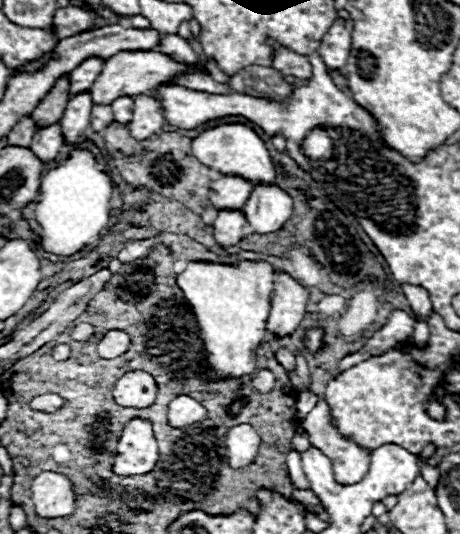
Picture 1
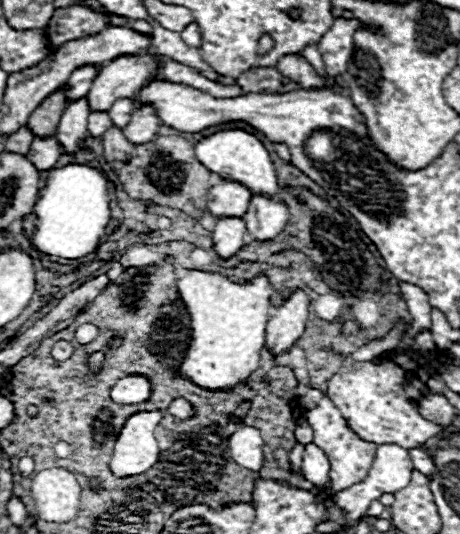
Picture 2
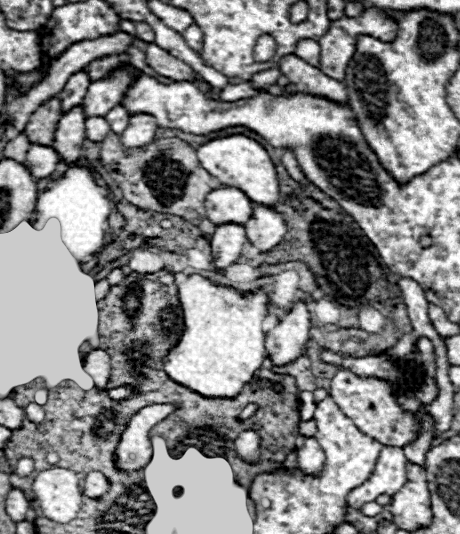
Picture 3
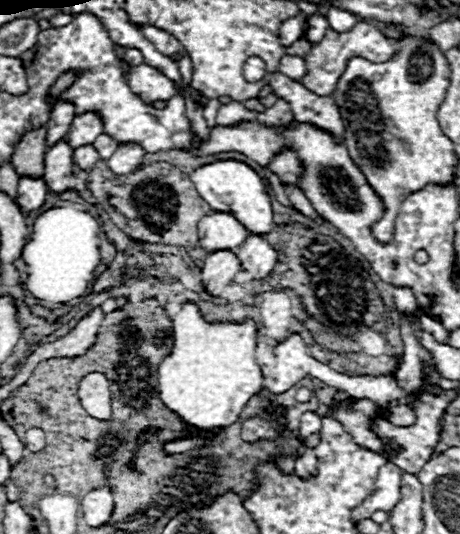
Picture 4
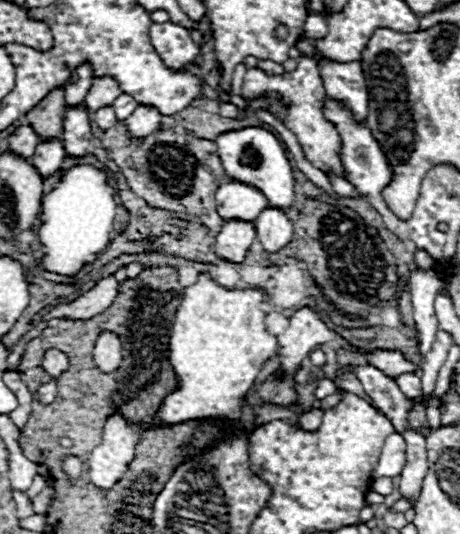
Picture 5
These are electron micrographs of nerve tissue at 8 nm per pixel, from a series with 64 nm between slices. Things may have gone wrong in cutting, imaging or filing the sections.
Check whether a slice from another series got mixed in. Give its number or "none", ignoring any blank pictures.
none

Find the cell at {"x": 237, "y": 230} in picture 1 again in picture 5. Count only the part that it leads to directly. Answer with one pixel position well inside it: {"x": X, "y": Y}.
{"x": 233, "y": 243}

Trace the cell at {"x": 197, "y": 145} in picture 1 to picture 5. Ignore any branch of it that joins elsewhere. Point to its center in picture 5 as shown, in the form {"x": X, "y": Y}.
{"x": 252, "y": 155}

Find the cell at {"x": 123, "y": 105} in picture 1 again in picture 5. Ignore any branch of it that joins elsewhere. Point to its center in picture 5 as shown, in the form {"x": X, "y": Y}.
{"x": 124, "y": 107}

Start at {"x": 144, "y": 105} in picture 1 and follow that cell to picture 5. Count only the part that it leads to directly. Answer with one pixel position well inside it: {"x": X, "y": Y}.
{"x": 146, "y": 120}

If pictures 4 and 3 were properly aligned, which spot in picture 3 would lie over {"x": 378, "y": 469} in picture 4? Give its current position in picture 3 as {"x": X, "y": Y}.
{"x": 380, "y": 452}

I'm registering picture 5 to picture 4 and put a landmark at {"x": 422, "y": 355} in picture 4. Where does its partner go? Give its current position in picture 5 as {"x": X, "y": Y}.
{"x": 435, "y": 324}

